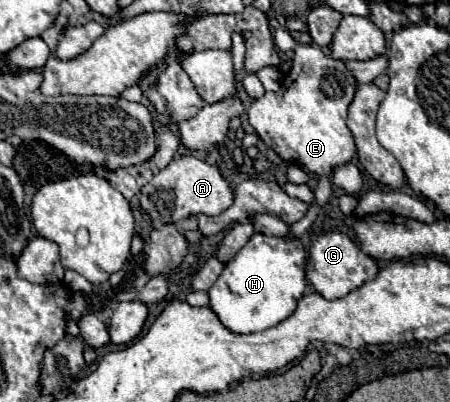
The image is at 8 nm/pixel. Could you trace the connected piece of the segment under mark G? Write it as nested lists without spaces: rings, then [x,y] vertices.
[[[339,231],[325,233],[325,235],[317,237],[309,247],[307,279],[315,287],[315,291],[321,293],[325,299],[341,299],[341,297],[345,297],[347,293],[355,291],[363,283],[375,279],[377,271],[379,271],[377,261],[373,261],[369,255],[361,253],[355,247],[355,243],[347,235],[343,235]]]

